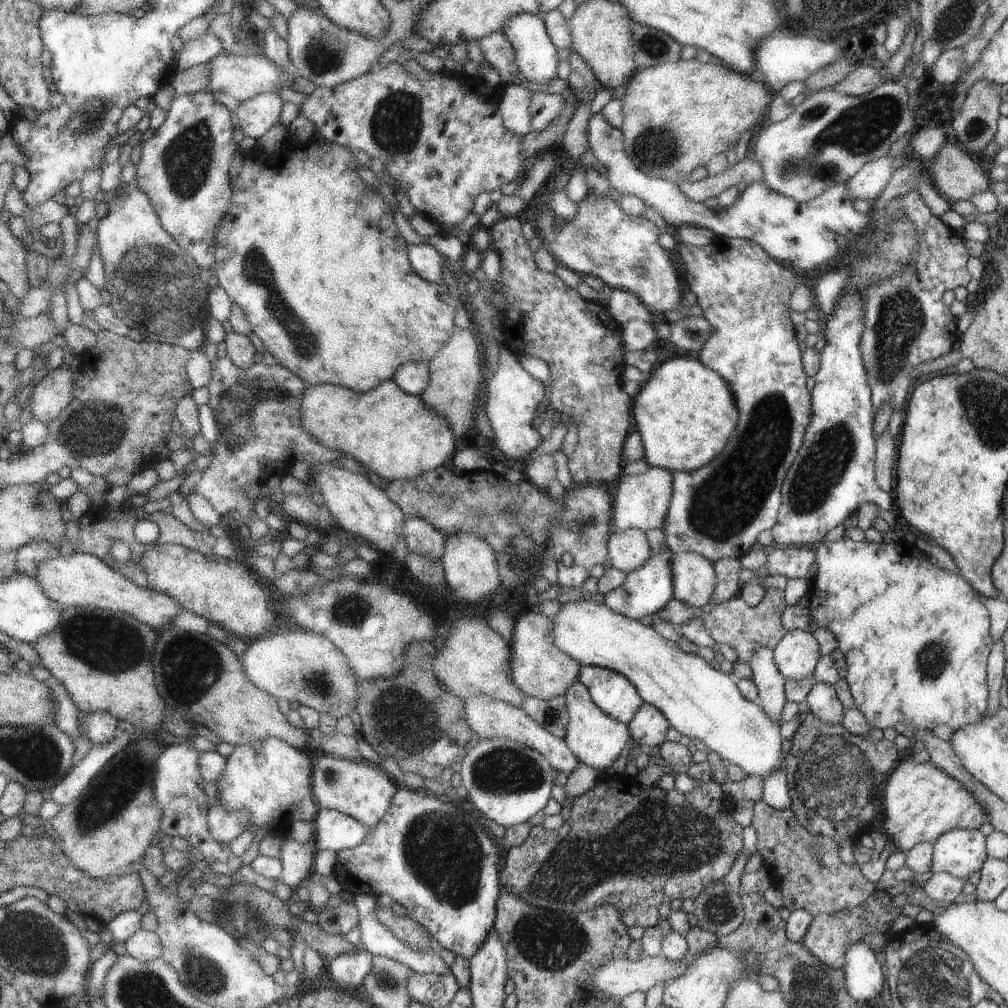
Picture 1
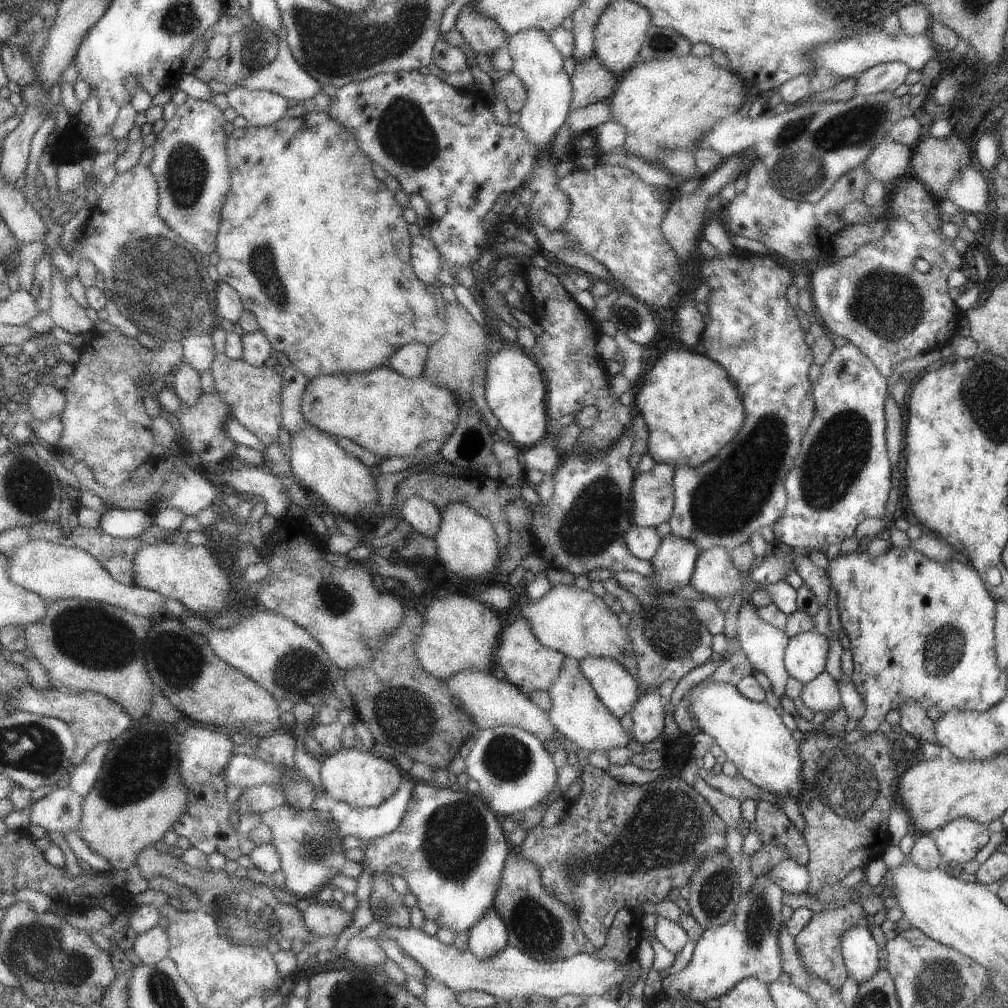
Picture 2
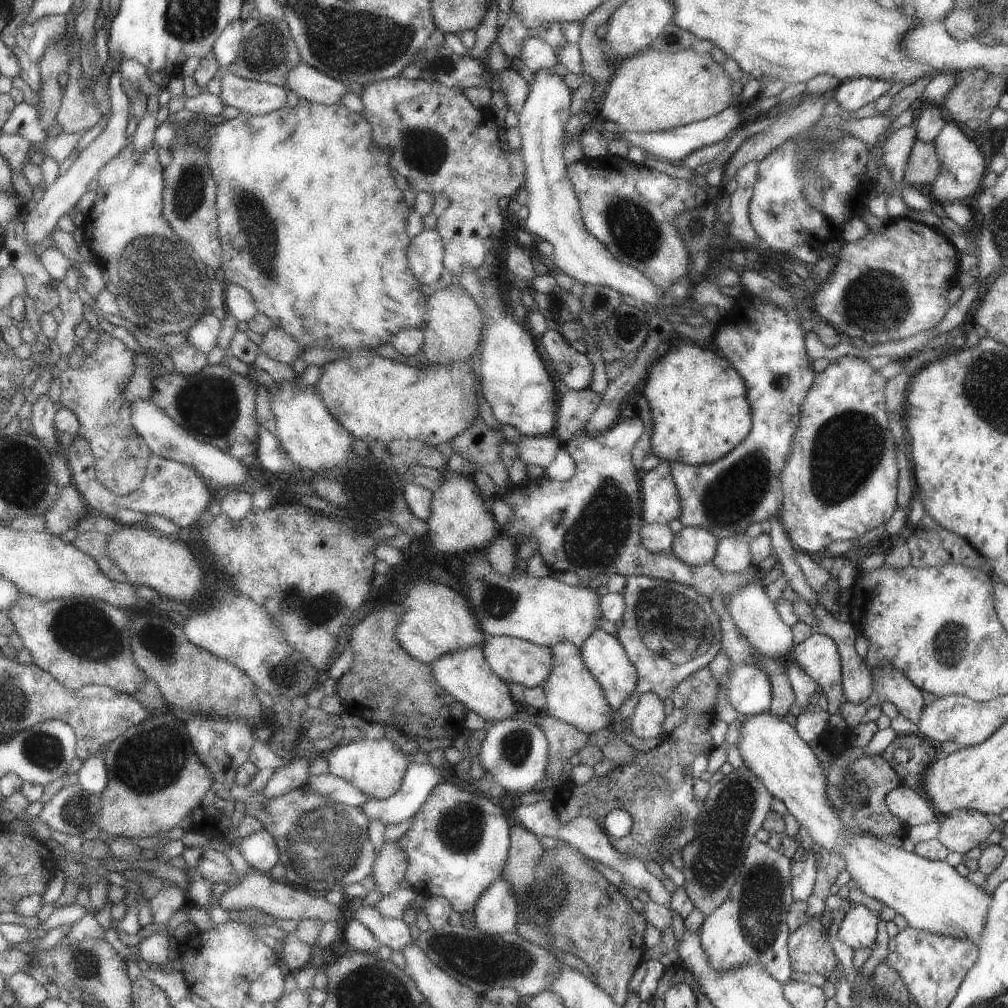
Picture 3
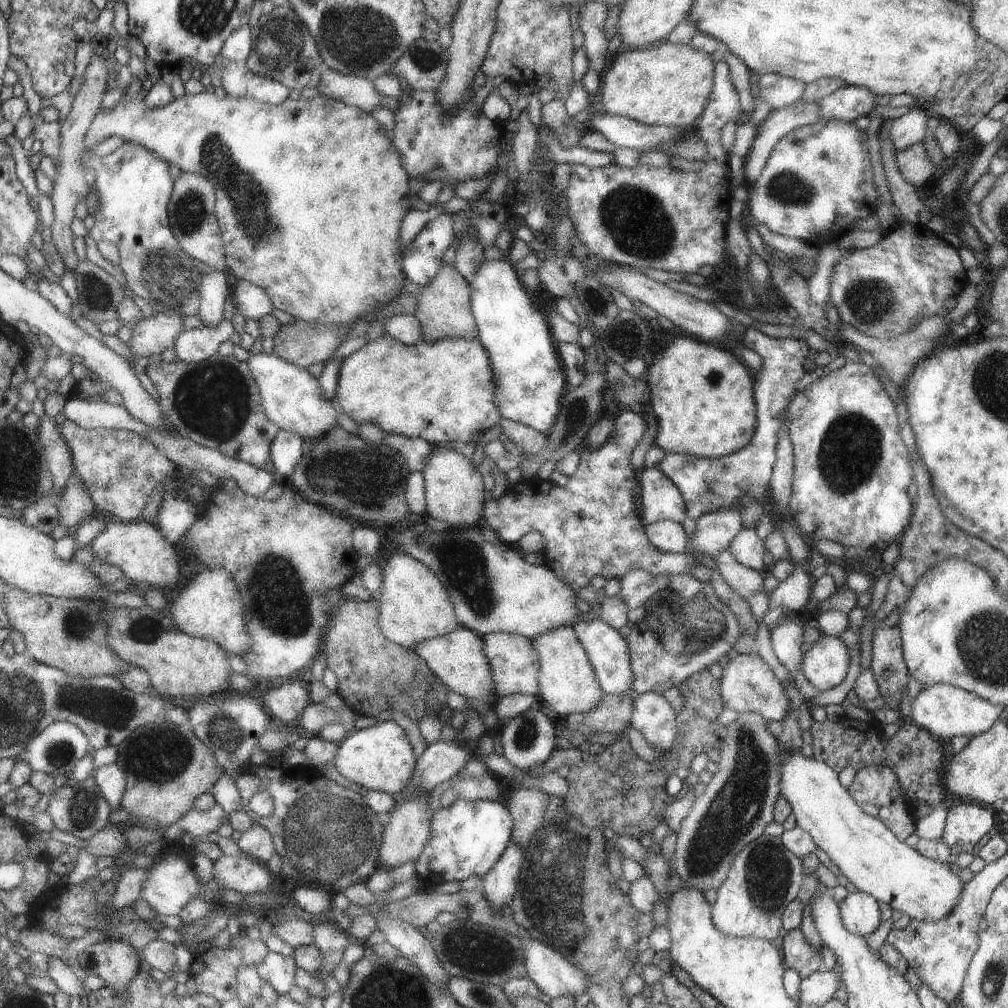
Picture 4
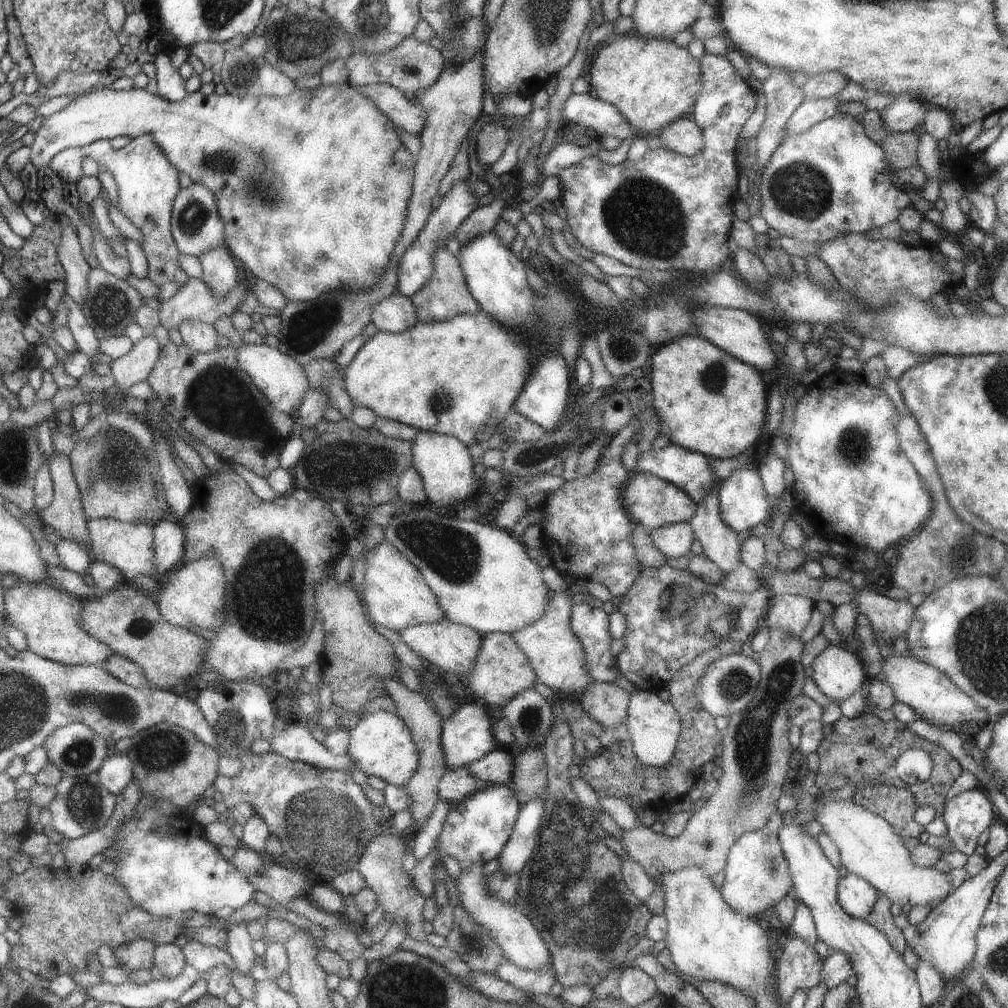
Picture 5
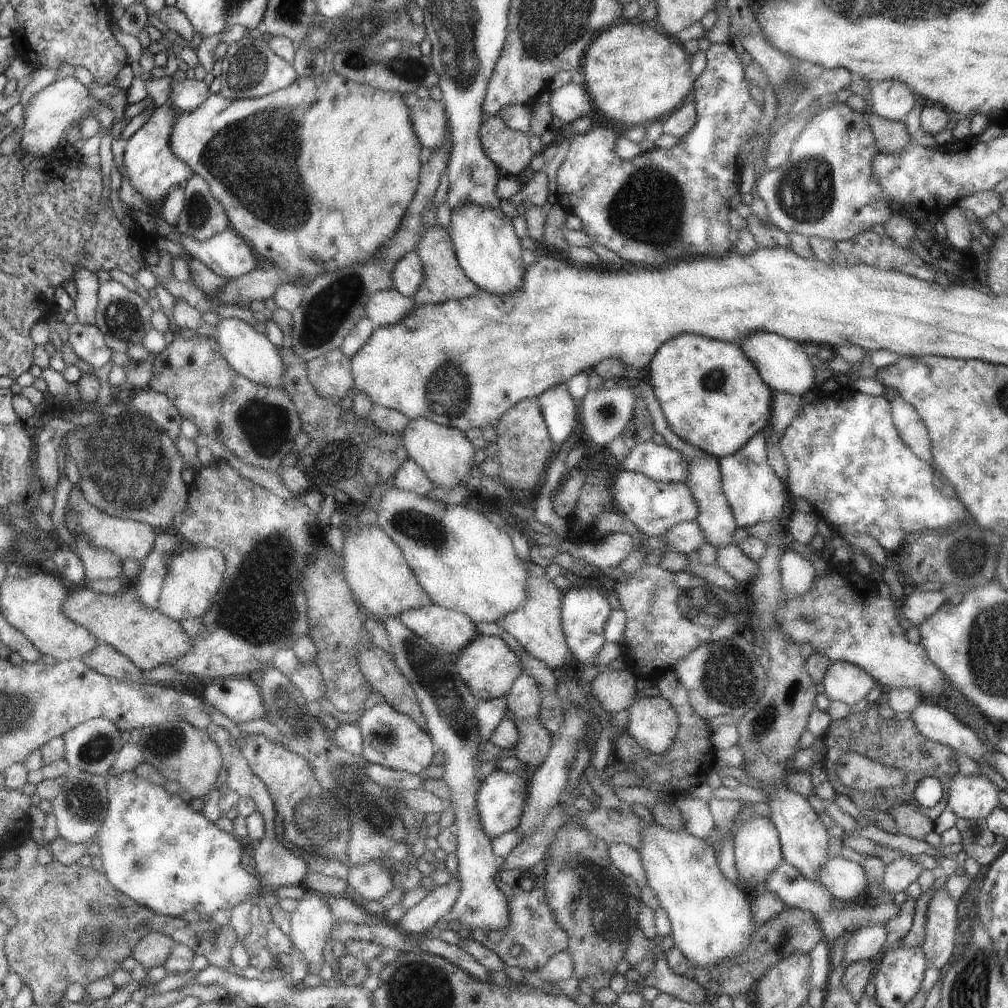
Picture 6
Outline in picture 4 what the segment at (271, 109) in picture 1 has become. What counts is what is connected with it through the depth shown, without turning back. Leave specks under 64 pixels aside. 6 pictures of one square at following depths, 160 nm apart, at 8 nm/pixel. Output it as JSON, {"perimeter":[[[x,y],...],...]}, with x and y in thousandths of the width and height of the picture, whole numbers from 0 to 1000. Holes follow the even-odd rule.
{"perimeter":[[[229,62],[219,68],[220,87],[229,96],[244,96],[277,104],[286,98],[288,87],[276,80],[252,73],[242,62]]]}

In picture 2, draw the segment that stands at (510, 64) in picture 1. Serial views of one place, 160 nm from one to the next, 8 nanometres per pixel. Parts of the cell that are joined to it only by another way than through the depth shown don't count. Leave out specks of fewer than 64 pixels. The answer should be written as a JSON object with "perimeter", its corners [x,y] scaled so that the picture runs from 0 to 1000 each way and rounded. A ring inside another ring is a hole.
{"perimeter":[[[466,2],[453,16],[452,30],[471,53],[488,54],[502,48],[505,36],[490,20],[478,16]]]}

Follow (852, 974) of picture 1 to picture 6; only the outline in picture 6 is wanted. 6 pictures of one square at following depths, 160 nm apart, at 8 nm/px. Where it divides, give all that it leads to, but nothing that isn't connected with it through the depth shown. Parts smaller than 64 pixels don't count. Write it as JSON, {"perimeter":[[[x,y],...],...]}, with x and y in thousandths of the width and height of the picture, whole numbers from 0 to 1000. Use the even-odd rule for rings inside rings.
{"perimeter":[[[834,850],[819,851],[812,861],[812,876],[823,883],[828,891],[837,897],[857,894],[860,888],[860,871],[857,861],[851,855]]]}

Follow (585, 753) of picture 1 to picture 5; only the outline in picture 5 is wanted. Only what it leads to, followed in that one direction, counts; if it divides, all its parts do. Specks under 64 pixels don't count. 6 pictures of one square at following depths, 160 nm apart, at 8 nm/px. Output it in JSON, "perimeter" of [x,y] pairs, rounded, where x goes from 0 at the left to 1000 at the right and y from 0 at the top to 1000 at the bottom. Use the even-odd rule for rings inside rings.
{"perimeter":[[[547,587],[543,594],[542,607],[530,618],[507,630],[510,635],[521,646],[521,650],[526,654],[527,661],[533,669],[533,676],[546,681],[556,694],[560,692],[574,692],[579,688],[581,682],[589,677],[582,664],[582,649],[573,632],[566,622],[567,600],[565,590]]]}

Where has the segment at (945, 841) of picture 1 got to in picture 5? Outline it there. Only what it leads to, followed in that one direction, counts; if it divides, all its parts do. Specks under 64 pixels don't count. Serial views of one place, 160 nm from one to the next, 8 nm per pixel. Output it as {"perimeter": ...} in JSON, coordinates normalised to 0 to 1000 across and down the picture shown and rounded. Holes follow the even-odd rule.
{"perimeter":[[[962,782],[940,793],[936,802],[939,829],[947,843],[962,849],[971,844],[970,831],[990,812],[978,784]]]}

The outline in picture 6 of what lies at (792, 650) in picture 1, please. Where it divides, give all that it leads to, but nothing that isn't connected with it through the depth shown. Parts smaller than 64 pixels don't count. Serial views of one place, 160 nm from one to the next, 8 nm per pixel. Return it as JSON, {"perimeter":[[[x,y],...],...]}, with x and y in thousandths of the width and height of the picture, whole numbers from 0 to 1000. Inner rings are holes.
{"perimeter":[[[824,657],[814,678],[823,695],[835,696],[846,701],[859,693],[869,675],[847,659]]]}

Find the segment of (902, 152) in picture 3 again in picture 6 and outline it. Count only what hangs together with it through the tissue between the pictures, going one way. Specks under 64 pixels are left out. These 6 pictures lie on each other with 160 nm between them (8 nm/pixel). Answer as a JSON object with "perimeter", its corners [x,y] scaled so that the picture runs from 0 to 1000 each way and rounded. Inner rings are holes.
{"perimeter":[[[875,79],[875,81],[865,82],[859,98],[865,105],[864,111],[866,113],[885,120],[896,120],[901,111],[907,109],[909,105],[907,91],[899,83],[893,83],[891,79]]]}

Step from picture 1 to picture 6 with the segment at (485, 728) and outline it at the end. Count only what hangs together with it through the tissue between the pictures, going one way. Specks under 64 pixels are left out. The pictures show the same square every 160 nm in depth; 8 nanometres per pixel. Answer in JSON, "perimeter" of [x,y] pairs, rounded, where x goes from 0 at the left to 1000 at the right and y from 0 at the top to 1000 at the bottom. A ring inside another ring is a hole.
{"perimeter":[[[429,597],[419,603],[403,603],[396,612],[431,643],[452,652],[458,643],[469,638],[474,629],[473,618],[468,612],[462,611],[462,607],[440,603]]]}

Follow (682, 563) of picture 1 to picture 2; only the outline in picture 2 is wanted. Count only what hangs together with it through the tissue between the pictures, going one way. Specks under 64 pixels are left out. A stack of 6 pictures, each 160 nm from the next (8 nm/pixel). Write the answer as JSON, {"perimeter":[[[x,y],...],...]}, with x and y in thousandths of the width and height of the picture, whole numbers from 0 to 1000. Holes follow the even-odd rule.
{"perimeter":[[[716,543],[695,548],[683,579],[707,596],[727,591],[736,581],[738,570]]]}

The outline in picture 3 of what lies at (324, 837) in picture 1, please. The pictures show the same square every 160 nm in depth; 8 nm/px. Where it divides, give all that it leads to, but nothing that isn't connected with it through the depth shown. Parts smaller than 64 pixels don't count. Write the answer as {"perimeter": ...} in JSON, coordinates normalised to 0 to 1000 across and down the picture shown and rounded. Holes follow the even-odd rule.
{"perimeter":[[[408,757],[393,788],[381,794],[365,793],[355,801],[364,811],[377,813],[382,819],[410,812],[426,793],[430,782],[438,776],[438,764],[428,758]]]}

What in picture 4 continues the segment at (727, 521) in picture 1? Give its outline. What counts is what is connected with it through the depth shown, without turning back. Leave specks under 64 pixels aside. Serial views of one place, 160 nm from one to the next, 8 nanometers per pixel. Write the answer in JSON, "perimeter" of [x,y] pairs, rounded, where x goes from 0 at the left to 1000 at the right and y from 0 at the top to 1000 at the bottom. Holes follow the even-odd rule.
{"perimeter":[[[740,325],[736,341],[753,351],[757,359],[754,367],[745,366],[751,418],[743,440],[711,455],[661,449],[651,462],[675,485],[682,512],[688,516],[713,505],[738,505],[742,494],[747,495],[754,502],[762,496],[760,490],[762,490],[767,462],[771,455],[773,429],[782,415],[783,399],[792,389],[790,387],[792,377],[799,371],[797,366],[799,355],[804,354],[804,347],[806,347],[796,336],[767,335],[748,325]]]}

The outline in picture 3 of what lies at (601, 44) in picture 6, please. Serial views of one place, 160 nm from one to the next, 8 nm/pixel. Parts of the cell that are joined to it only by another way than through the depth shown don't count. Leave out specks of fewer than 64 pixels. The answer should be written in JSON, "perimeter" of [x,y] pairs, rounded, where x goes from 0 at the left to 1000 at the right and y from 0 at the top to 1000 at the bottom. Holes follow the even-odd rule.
{"perimeter":[[[640,49],[633,55],[611,62],[610,72],[597,93],[592,109],[597,117],[611,122],[617,129],[633,132],[662,130],[707,116],[724,104],[728,104],[726,96],[728,80],[721,72],[717,64],[706,59],[704,53],[691,53],[688,49],[670,53]]]}

